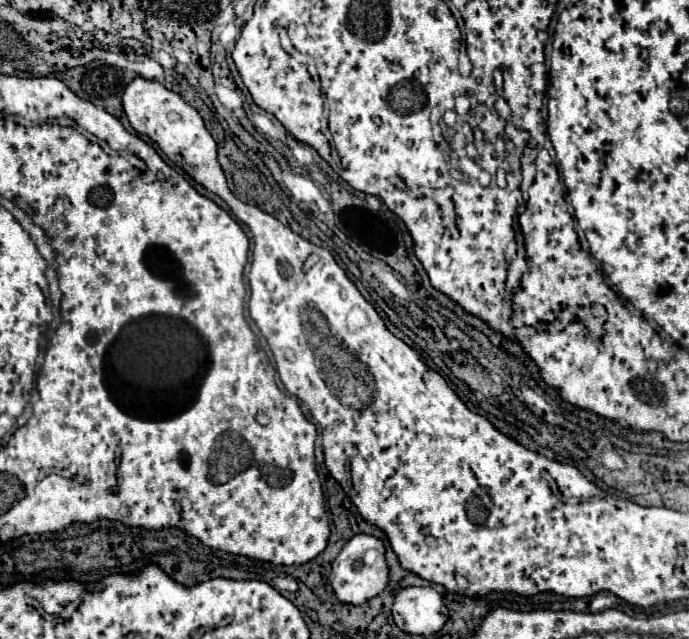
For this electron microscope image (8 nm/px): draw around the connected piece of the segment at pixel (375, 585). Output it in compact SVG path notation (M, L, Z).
M354 535L338 557L332 561L332 587L342 603L362 605L376 597L388 585L388 565L384 559L384 543L372 535Z

